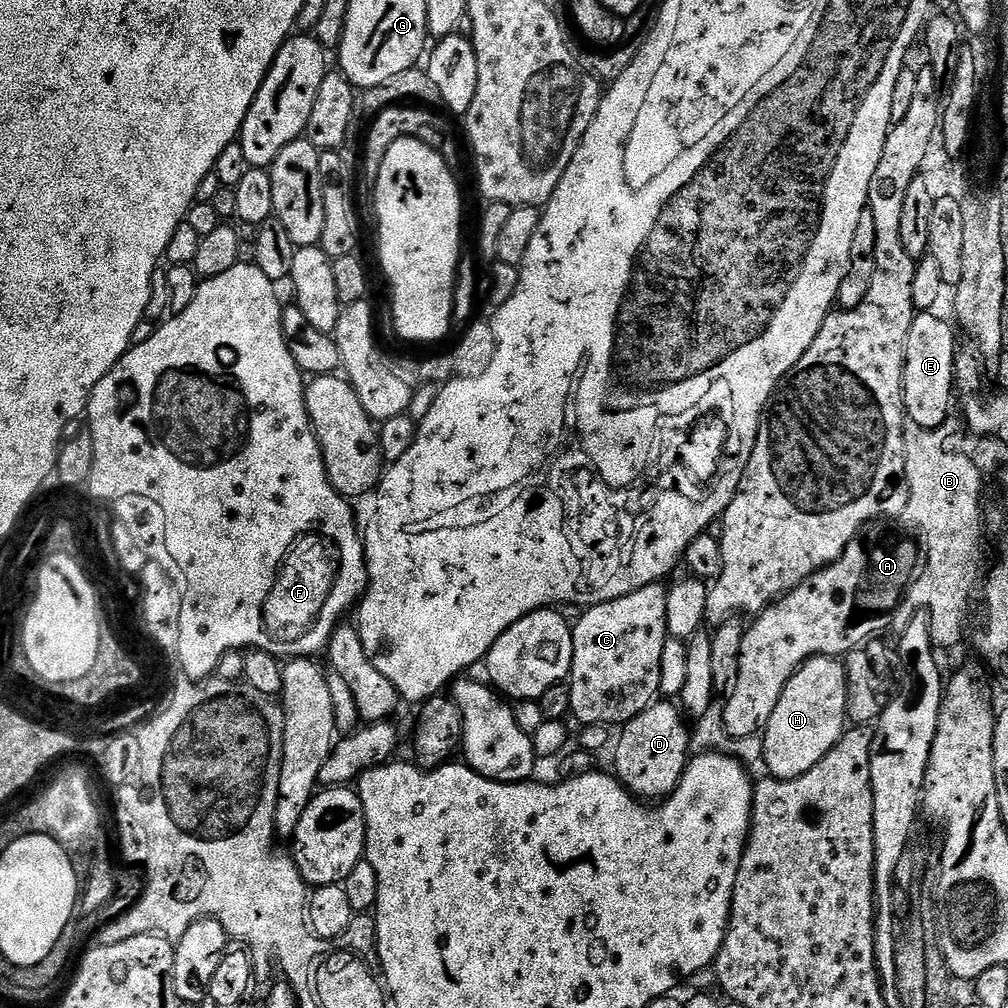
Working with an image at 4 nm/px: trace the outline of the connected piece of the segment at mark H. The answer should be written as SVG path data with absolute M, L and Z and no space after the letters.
M815 656L807 660L784 683L784 689L777 696L770 718L762 729L764 737L763 767L768 767L772 771L769 773L777 780L793 780L802 774L806 774L806 770L818 766L818 762L822 762L822 758L826 758L826 754L830 754L832 747L844 735L846 711L847 673L845 665L834 656Z

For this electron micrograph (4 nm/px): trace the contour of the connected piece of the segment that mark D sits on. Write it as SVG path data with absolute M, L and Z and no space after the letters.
M653 702L642 714L619 729L620 737L616 740L616 769L615 775L621 784L633 796L644 802L659 802L669 796L678 786L690 759L690 728L682 715L681 709L672 702Z

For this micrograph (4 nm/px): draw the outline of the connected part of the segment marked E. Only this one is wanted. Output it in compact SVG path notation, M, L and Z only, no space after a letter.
M924 310L912 319L904 359L904 411L907 419L928 429L939 428L950 417L952 396L956 392L957 329L936 314Z

